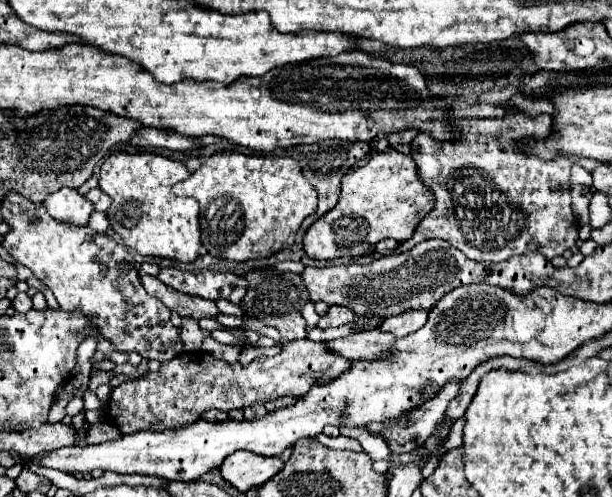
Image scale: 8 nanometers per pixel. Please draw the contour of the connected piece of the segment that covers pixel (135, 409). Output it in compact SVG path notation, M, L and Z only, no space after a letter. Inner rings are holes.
M292 340L282 344L282 352L274 358L258 356L250 364L242 366L238 362L228 364L202 350L182 352L176 358L162 362L158 372L146 372L138 380L122 382L110 394L104 404L104 414L122 434L132 434L136 430L168 430L176 426L186 426L196 422L206 410L218 408L230 412L234 408L244 408L256 400L268 402L280 396L302 396L316 378L336 378L348 370L346 358L328 354L324 342L312 340Z

